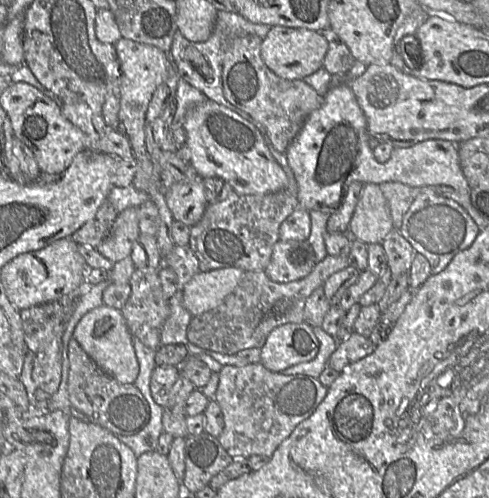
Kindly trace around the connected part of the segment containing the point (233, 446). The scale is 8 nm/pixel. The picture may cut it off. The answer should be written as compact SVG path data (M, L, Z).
M260 363L245 366L226 365L218 375L219 383L214 400L220 405L224 418L224 428L218 440L234 460L248 458L251 455L270 457L296 426L312 415L328 392L328 388L318 378L306 375L283 375L266 369Z

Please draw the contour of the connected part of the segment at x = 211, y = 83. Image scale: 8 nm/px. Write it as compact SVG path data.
M219 11L216 16L213 31L209 38L203 42L190 42L179 32L176 32L168 56L174 69L188 84L200 90L208 100L234 110L232 105L224 98L221 85L221 64L223 54L232 41L248 35L264 38L268 33L268 26L252 23L237 12Z

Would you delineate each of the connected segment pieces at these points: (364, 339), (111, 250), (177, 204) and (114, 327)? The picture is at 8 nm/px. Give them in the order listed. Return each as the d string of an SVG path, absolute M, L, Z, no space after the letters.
M354 332L338 342L327 366L341 372L347 365L371 354L375 348L376 344L369 337Z
M129 207L118 214L109 234L96 249L107 259L117 262L130 256L132 245L139 236L139 208Z
M200 175L188 182L174 183L164 198L173 219L187 226L196 224L209 204L205 195L204 177Z
M104 304L90 310L78 322L72 337L105 373L120 383L134 383L139 363L133 346L134 336L127 327L122 310Z

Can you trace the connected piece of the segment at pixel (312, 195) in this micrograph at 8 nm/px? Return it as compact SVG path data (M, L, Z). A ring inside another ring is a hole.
M349 84L332 86L321 105L308 116L296 138L283 152L296 181L299 207L309 212L318 210L332 214L341 205L347 189L354 182L364 184L400 182L410 187L451 187L457 193L456 201L467 211L471 209L470 188L460 166L457 144L447 140L429 139L410 147L395 148L386 162L378 162L373 155L373 149L381 142L383 141L370 134L366 117Z

